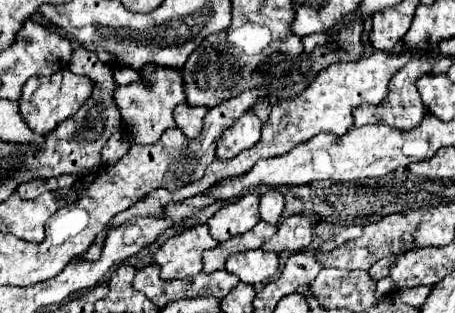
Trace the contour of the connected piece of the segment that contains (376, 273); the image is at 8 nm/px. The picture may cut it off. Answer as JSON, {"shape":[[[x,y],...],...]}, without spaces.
{"shape":[[[392,255],[392,257],[388,257],[388,259],[380,259],[380,263],[374,263],[374,265],[372,265],[372,271],[368,271],[368,273],[372,275],[372,279],[376,279],[376,281],[384,279],[384,277],[388,275],[388,267],[392,265],[394,259],[396,259],[396,255]]]}

